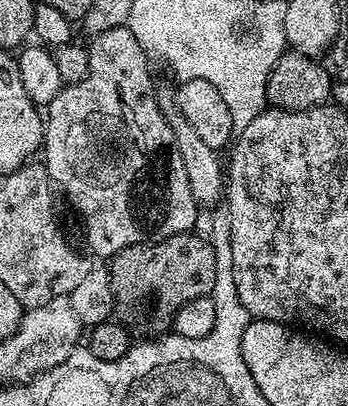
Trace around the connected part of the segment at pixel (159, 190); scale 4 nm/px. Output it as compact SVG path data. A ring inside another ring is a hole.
M127 26L108 29L108 33L100 33L93 36L88 43L88 73L80 81L67 83L63 86L56 97L52 97L50 103L44 107L44 166L51 180L59 188L70 194L70 199L74 202L76 210L82 214L82 219L86 222L86 243L98 255L113 257L118 255L124 249L132 245L141 243L155 243L161 239L167 239L173 235L185 235L193 232L198 223L198 214L200 208L198 202L192 197L192 189L188 186L188 173L184 170L184 161L180 158L180 149L176 149L176 137L168 125L165 113L160 109L158 104L158 95L154 91L154 79L150 76L151 60L148 58L146 51L140 49L140 41L136 41ZM122 103L134 103L134 123L126 119L122 112Z

